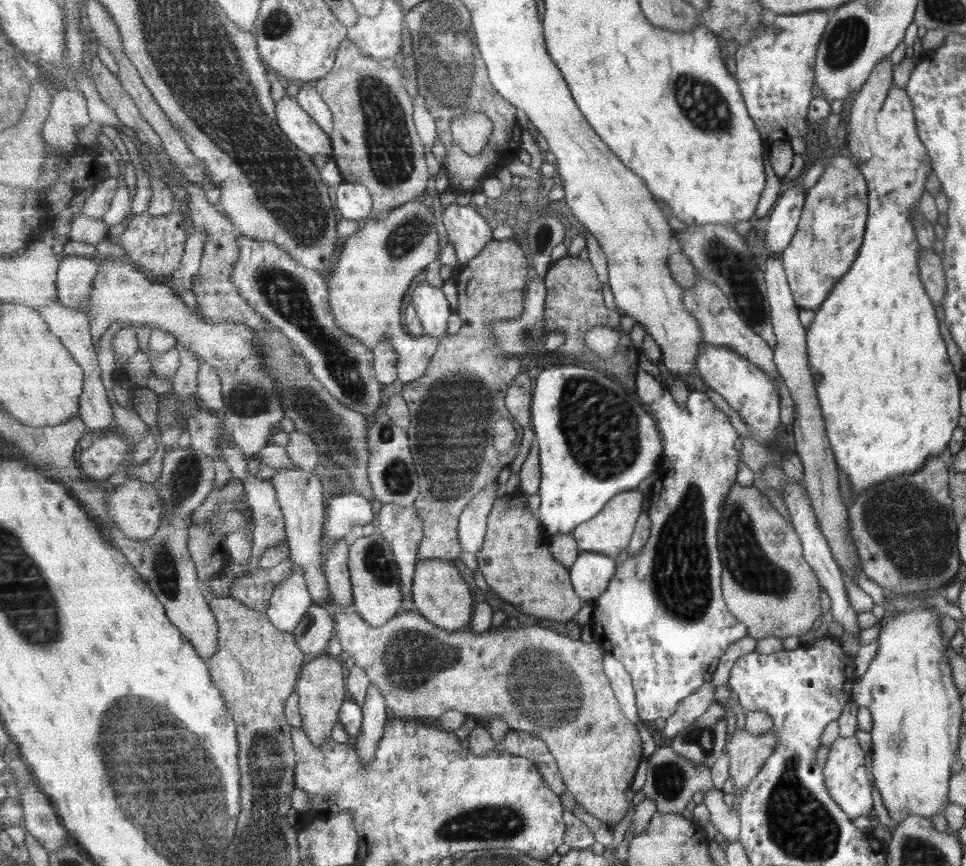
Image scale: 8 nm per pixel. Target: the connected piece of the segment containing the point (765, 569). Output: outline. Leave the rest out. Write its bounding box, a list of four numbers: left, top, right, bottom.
[716,485,821,641]

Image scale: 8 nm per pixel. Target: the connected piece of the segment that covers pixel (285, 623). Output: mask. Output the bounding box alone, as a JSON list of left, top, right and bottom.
[267,562,314,633]

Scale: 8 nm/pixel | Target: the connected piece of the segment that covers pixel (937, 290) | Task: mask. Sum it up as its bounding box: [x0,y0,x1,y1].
[918,247,945,305]

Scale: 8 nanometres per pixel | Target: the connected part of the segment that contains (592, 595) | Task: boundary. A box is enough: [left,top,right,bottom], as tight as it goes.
[570,550,618,603]

